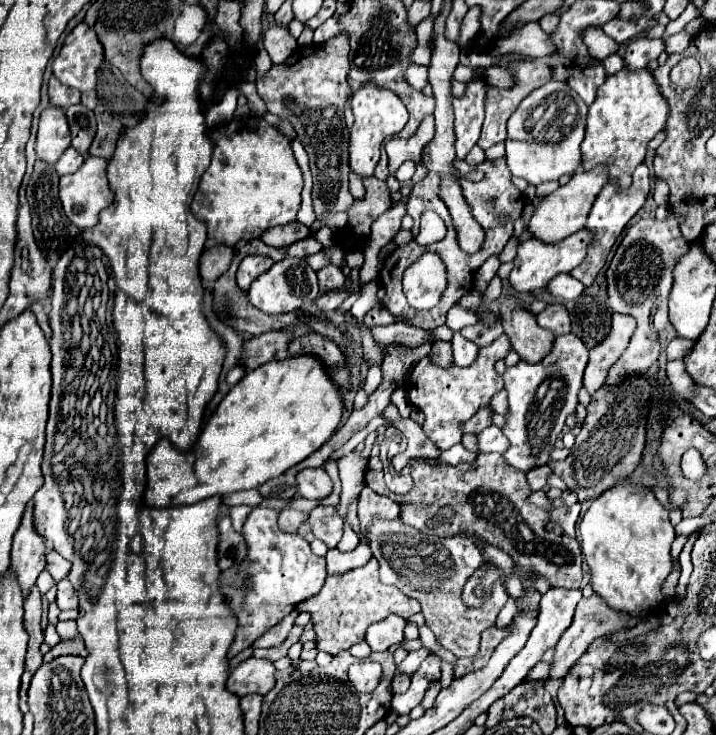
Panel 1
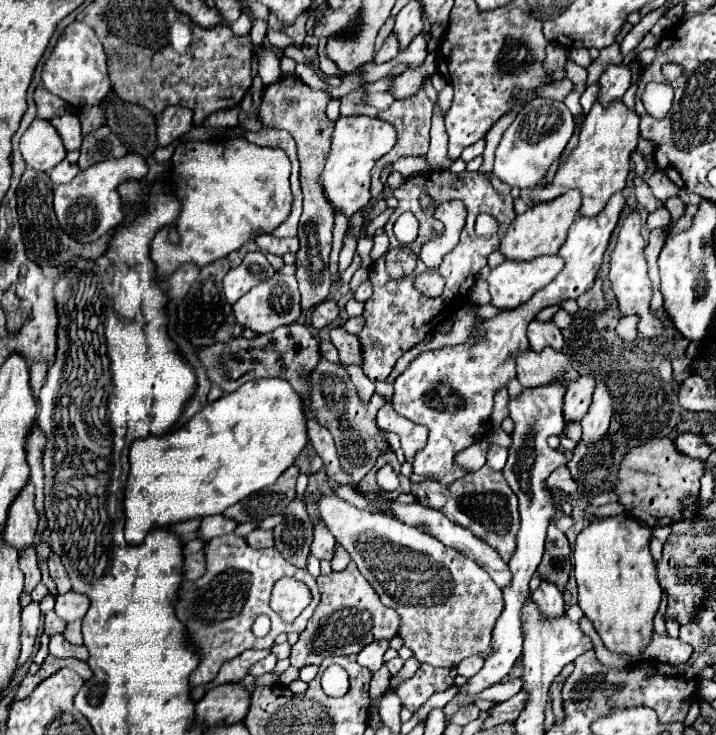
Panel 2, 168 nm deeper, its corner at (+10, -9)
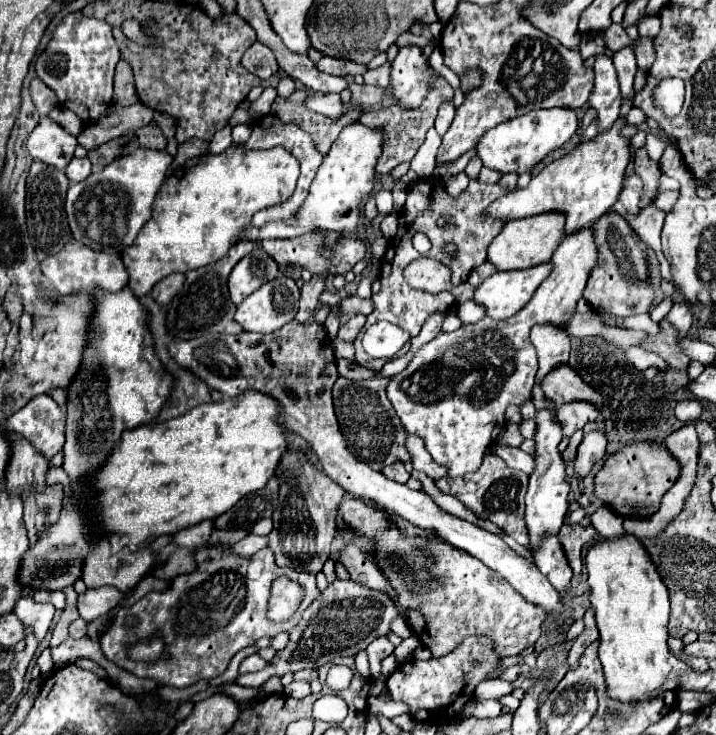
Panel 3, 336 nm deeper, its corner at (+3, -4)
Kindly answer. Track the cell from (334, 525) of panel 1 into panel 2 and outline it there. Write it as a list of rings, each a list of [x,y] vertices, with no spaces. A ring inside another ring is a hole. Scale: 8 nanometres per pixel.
[[[323,522],[315,524],[315,540],[311,544],[311,554],[319,560],[331,560],[335,554],[335,538]]]

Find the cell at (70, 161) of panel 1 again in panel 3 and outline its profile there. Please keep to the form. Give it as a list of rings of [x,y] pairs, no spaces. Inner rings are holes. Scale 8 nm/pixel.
[[[74,157],[64,171],[66,171],[66,177],[68,177],[72,183],[82,181],[82,179],[86,179],[86,177],[90,175],[90,159],[88,159],[88,157],[84,157],[84,159]]]

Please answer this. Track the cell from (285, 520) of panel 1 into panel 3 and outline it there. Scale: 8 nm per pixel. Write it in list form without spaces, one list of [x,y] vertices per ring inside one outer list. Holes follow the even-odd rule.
[[[248,533],[242,541],[238,541],[232,549],[238,553],[238,555],[254,555],[256,551],[268,547],[268,537],[258,537],[254,533]]]

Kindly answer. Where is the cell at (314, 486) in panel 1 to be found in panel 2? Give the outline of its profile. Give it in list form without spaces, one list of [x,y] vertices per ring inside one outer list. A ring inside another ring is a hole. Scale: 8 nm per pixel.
[[[335,494],[317,502],[323,524],[349,552],[381,602],[401,616],[397,634],[419,662],[455,668],[469,656],[489,656],[493,626],[503,612],[503,592],[481,566],[387,514],[359,510]]]

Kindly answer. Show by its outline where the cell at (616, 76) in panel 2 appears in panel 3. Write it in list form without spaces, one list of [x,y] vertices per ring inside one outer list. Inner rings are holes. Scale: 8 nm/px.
[[[596,55],[594,63],[594,89],[590,93],[588,103],[598,111],[598,133],[606,131],[612,127],[612,123],[620,115],[620,103],[622,103],[622,93],[620,93],[620,83],[618,83],[618,73],[612,63],[612,57],[608,55]]]

